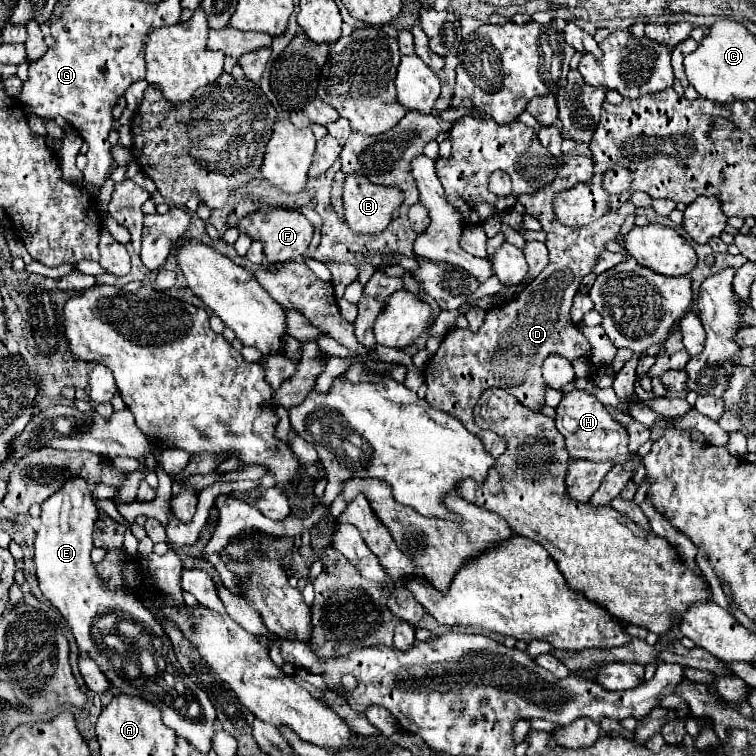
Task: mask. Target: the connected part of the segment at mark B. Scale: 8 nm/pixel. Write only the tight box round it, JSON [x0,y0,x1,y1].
[343,175,403,235]

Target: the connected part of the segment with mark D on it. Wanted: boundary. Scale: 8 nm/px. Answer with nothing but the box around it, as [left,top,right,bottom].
[423,157,635,457]

